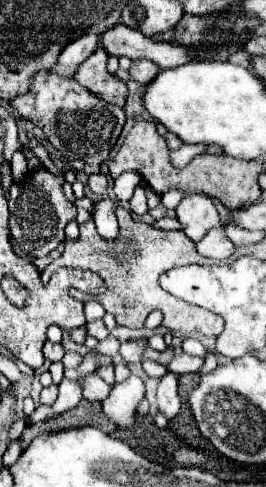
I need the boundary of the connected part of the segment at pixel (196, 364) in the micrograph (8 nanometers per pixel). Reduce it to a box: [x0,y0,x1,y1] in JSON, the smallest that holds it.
[167,354,205,374]

